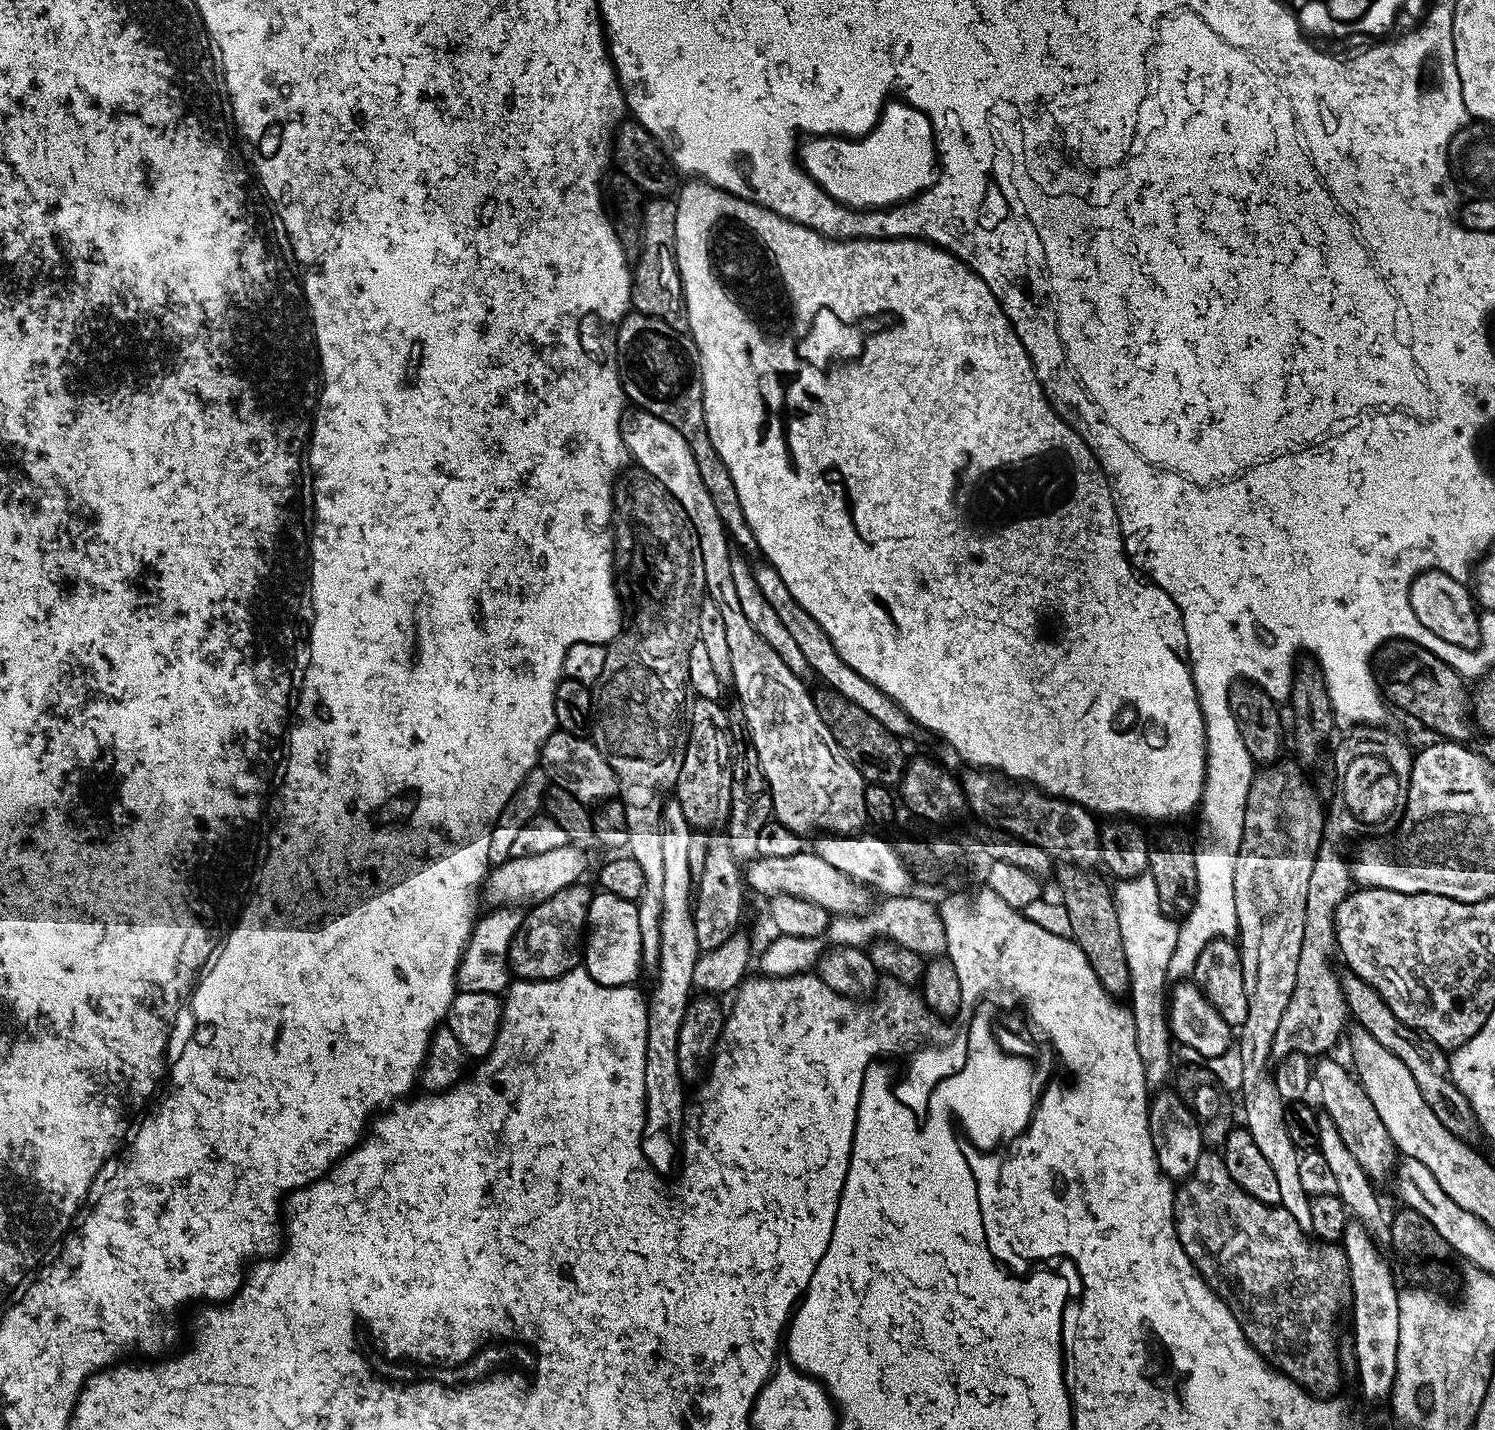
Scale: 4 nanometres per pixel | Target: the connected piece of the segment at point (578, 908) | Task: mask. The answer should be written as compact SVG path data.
M584 882L571 884L558 890L558 894L539 901L529 911L533 912L521 919L520 928L516 931L516 936L512 939L512 945L508 951L508 963L513 977L522 980L553 980L559 976L565 976L570 970L581 967L582 949L588 926L588 907L594 895L593 889L588 889L586 884Z

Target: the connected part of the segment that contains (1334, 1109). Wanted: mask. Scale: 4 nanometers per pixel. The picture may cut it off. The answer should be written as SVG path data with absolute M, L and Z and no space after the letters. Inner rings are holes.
M1332 1058L1317 1059L1314 1064L1314 1076L1320 1087L1319 1107L1322 1106L1322 1112L1334 1120L1342 1142L1350 1154L1354 1154L1369 1179L1372 1182L1379 1182L1387 1176L1389 1179L1397 1166L1398 1153L1386 1126L1382 1126L1382 1118L1378 1118L1378 1110L1374 1110L1374 1102L1370 1102L1366 1090L1347 1067L1344 1069L1338 1061L1328 1059Z

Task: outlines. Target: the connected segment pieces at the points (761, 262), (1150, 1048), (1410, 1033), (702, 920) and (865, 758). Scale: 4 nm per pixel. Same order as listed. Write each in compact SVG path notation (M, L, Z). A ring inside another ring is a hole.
M692 178L692 179L689 179L689 180L688 180L688 181L687 181L687 183L688 183L688 185L686 185L686 186L685 186L685 188L684 188L684 189L682 189L682 188L683 188L683 187L681 187L681 188L680 188L680 189L679 189L679 192L680 192L680 191L681 191L681 192L680 192L680 196L679 196L679 195L677 195L677 196L676 196L676 197L675 197L675 201L676 201L676 221L675 221L675 222L674 222L674 230L675 230L675 231L676 231L676 247L675 247L675 249L674 249L674 251L675 251L675 254L676 254L676 265L677 265L677 266L678 266L678 270L679 270L679 271L680 271L680 285L681 285L681 286L683 286L683 288L684 288L684 305L685 305L685 306L686 306L686 310L687 310L687 311L688 311L688 332L689 332L689 333L690 333L690 340L691 340L691 343L692 343L692 344L693 344L693 345L694 345L694 347L695 347L695 349L696 349L696 351L697 351L697 353L698 353L698 359L699 359L699 362L700 362L700 377L701 377L701 378L702 378L702 386L703 386L703 387L704 387L704 413L705 413L705 414L706 414L706 430L707 430L707 431L708 431L708 437L709 437L709 438L710 438L710 442L711 442L711 443L712 443L712 445L713 445L713 446L714 446L714 450L715 450L715 451L716 451L716 453L718 453L718 454L719 454L719 456L720 456L720 461L722 461L722 462L723 462L723 464L724 464L724 472L725 472L725 473L726 473L726 476L729 476L729 478L730 478L730 479L732 479L732 484L730 484L730 488L731 488L731 491L733 491L733 492L736 492L736 493L737 493L737 494L738 494L738 502L742 502L742 510L743 510L743 511L744 511L744 513L745 513L745 514L746 514L746 522L747 522L747 523L748 523L748 524L749 524L749 526L751 526L751 528L752 528L752 533L753 533L753 534L754 534L754 538L755 538L755 539L756 539L756 541L757 541L757 542L758 542L758 546L759 546L759 547L760 547L760 556L761 556L761 557L763 557L763 559L764 559L764 560L765 560L765 561L767 561L767 563L769 563L769 564L771 564L771 565L772 565L772 567L773 567L773 568L776 568L776 569L777 569L777 570L778 570L778 574L779 574L779 575L780 575L780 577L781 577L781 578L782 578L782 582L786 582L786 590L790 590L790 594L791 594L791 595L792 595L792 597L794 597L794 598L795 598L795 599L796 599L796 601L797 601L797 602L798 602L798 606L802 606L802 610L806 610L806 611L807 611L807 612L808 612L808 613L809 613L809 614L810 614L810 618L814 618L814 622L818 622L818 626L820 626L820 627L821 627L821 628L822 628L822 630L823 630L823 631L824 631L824 633L826 633L826 634L827 634L827 636L828 636L828 637L829 637L829 638L830 638L830 642L831 642L831 643L832 643L832 644L833 644L833 646L835 646L835 648L836 648L836 649L837 649L837 650L838 650L838 654L839 654L839 655L840 655L840 657L841 657L841 658L842 658L842 662L846 662L846 666L850 666L850 670L854 670L854 671L855 671L855 672L857 672L857 673L858 673L858 674L862 674L862 678L866 678L866 682L870 682L870 683L871 683L871 684L873 684L873 685L874 685L874 686L878 686L878 687L879 687L879 688L880 688L880 689L881 689L881 690L883 690L883 692L884 692L884 693L886 693L886 694L887 694L887 696L889 696L889 698L891 698L891 699L892 699L892 701L894 701L894 703L896 703L896 704L897 704L897 705L898 705L898 707L899 707L899 708L901 708L901 710L902 710L902 711L903 711L903 712L905 712L905 714L907 714L907 715L908 715L908 717L909 717L909 718L911 718L911 720L912 720L912 722L913 722L913 725L916 725L916 726L919 726L919 727L920 727L920 724L921 724L921 726L922 726L922 727L924 727L924 728L925 728L925 730L926 730L926 731L928 731L928 732L933 732L933 734L934 734L934 735L936 735L936 736L941 736L941 738L942 738L942 739L944 739L944 740L945 740L945 742L946 742L946 743L948 743L948 744L949 744L949 746L950 746L950 747L952 747L952 748L953 748L953 750L954 750L954 751L956 751L956 752L957 752L957 754L958 754L958 755L960 755L960 756L961 756L961 758L962 758L962 759L964 759L964 760L965 760L965 762L966 762L966 763L968 763L968 766L971 766L971 767L972 767L972 768L973 768L973 769L976 769L976 770L991 770L991 771L992 771L992 772L993 772L993 773L996 773L996 774L999 774L999 775L1001 775L1001 776L1003 776L1003 777L1005 777L1005 778L1007 778L1007 779L1009 779L1009 780L1011 780L1011 781L1013 781L1013 782L1023 782L1023 783L1024 783L1024 784L1025 784L1025 785L1028 785L1028 786L1031 786L1031 787L1034 787L1034 788L1039 788L1039 789L1040 789L1040 791L1042 791L1042 792L1047 792L1047 793L1048 793L1048 795L1050 795L1050 796L1058 796L1058 797L1060 797L1060 799L1061 799L1061 800L1070 800L1070 801L1072 801L1072 803L1074 803L1074 804L1080 804L1080 805L1082 805L1082 806L1083 806L1083 808L1086 808L1086 809L1088 809L1088 811L1089 811L1089 812L1091 812L1091 813L1093 813L1093 814L1099 814L1099 815L1100 815L1100 816L1101 816L1101 817L1104 817L1104 818L1135 818L1135 819L1136 819L1136 820L1137 820L1137 821L1140 821L1140 822L1145 822L1145 821L1144 821L1144 820L1158 820L1158 821L1154 821L1154 822L1176 822L1176 821L1179 821L1179 820L1180 820L1180 819L1178 819L1178 818L1179 818L1179 816L1188 816L1188 815L1190 815L1190 814L1191 814L1191 812L1192 812L1192 811L1193 811L1193 812L1194 812L1194 813L1195 813L1195 812L1196 812L1196 811L1197 811L1197 808L1198 808L1198 805L1199 805L1199 803L1200 803L1200 797L1201 797L1201 796L1203 796L1203 795L1204 795L1204 775L1205 775L1205 774L1206 774L1206 730L1205 730L1205 729L1204 729L1204 719L1203 719L1203 718L1202 718L1202 710L1201 710L1201 709L1200 709L1200 703L1199 703L1199 702L1198 702L1198 694L1197 694L1197 693L1196 693L1196 691L1195 691L1195 690L1194 690L1194 678L1193 678L1193 677L1192 677L1192 668L1191 668L1191 667L1190 667L1190 664L1189 664L1189 661L1188 661L1188 659L1189 659L1189 655L1188 655L1188 643L1187 643L1187 642L1186 642L1186 630L1185 630L1185 629L1184 629L1184 623L1183 623L1183 622L1182 622L1182 614L1181 614L1181 613L1180 613L1180 607L1179 607L1179 606L1178 606L1178 605L1177 605L1177 604L1176 604L1176 603L1175 603L1175 602L1174 602L1174 598L1170 598L1170 594L1166 594L1166 590L1162 590L1162 589L1161 589L1161 588L1160 588L1160 587L1159 587L1159 586L1157 586L1157 585L1156 585L1156 584L1154 584L1154 583L1151 583L1151 582L1145 582L1145 581L1144 581L1144 580L1143 580L1143 579L1141 579L1141 577L1140 577L1140 576L1139 576L1139 575L1138 575L1138 572L1137 572L1137 569L1135 569L1135 568L1133 568L1133 566L1132 566L1132 561L1131 561L1131 560L1129 560L1129 559L1128 559L1128 557L1127 557L1127 556L1125 556L1125 554L1124 554L1124 536L1123 536L1123 534L1122 534L1122 533L1121 533L1121 532L1120 532L1120 523L1119 523L1119 522L1118 522L1118 514L1117 514L1117 513L1116 513L1116 497L1115 497L1115 496L1113 496L1113 494L1112 494L1112 487L1110 487L1110 486L1109 486L1109 484L1108 484L1108 479L1106 479L1106 477L1104 477L1104 472L1103 472L1103 470L1102 470L1102 469L1101 469L1101 468L1100 468L1100 464L1099 464L1099 463L1098 463L1098 461L1097 461L1097 460L1096 460L1096 455L1094 455L1094 454L1093 454L1093 452L1092 452L1092 451L1091 451L1091 450L1090 450L1090 446L1086 446L1086 442L1085 442L1085 441L1084 441L1084 440L1083 440L1083 439L1082 439L1082 437L1080 437L1080 435L1079 435L1079 434L1077 434L1077 433L1076 433L1076 431L1074 431L1074 429L1073 429L1073 428L1071 428L1071 427L1070 427L1070 425L1068 425L1068 424L1065 424L1065 423L1064 423L1064 419L1062 419L1062 417L1060 417L1060 416L1059 416L1059 414L1057 414L1057 413L1056 413L1056 409L1055 409L1055 408L1053 408L1053 406L1052 406L1052 403L1050 403L1050 402L1049 402L1049 400L1048 400L1048 395L1046 395L1046 393L1045 393L1045 392L1044 392L1044 387L1042 387L1042 385L1041 385L1041 384L1040 384L1040 380L1039 380L1039 379L1038 379L1038 377L1037 377L1037 376L1036 376L1036 371L1034 371L1034 369L1033 369L1033 368L1032 368L1032 363L1031 363L1031 362L1030 362L1030 358L1029 358L1029 357L1028 357L1028 355L1027 355L1027 354L1026 354L1026 350L1025 350L1025 349L1024 349L1024 347L1023 347L1023 346L1022 346L1022 342L1021 342L1021 341L1020 341L1020 339L1019 339L1019 338L1018 338L1018 334L1017 334L1017 333L1016 333L1016 331L1015 331L1015 330L1014 330L1014 326L1013 326L1013 325L1012 325L1012 324L1011 324L1011 323L1010 323L1010 321L1008 321L1008 319L1007 319L1007 318L1006 318L1006 314L1005 314L1005 313L1004 313L1004 311L1003 311L1003 310L1002 310L1002 306L1001 306L1001 305L1000 305L1000 303L999 303L999 302L998 302L998 298L994 298L994 294L993 294L993 293L992 293L992 291L991 291L991 290L990 290L990 286L986 286L986 282L985 282L985 281L984 281L984 279L983 279L983 278L982 278L982 277L980 277L980 275L979 275L979 274L978 274L978 273L976 273L976 272L974 272L974 271L972 271L972 269L971 269L971 268L969 268L969 267L968 267L968 265L966 265L966 264L963 264L963 263L962 263L962 261L961 261L961 260L960 260L960 259L958 259L958 258L957 258L957 257L956 257L956 256L955 256L955 255L954 255L954 253L953 253L953 252L952 252L952 251L950 251L950 250L949 250L949 249L948 249L948 248L947 248L947 247L945 247L945 248L939 248L939 247L940 247L940 246L941 246L941 245L940 245L940 244L939 244L939 243L936 243L936 242L929 242L929 241L927 241L927 240L925 240L925 239L923 239L923 238L921 238L921 239L919 239L919 240L911 240L911 239L910 239L910 238L898 238L898 239L897 239L897 240L833 240L833 239L831 239L831 238L829 238L829 237L827 237L827 236L824 236L824 235L822 235L822 234L821 234L821 233L820 233L820 232L815 232L815 231L814 231L814 230L813 230L813 228L808 228L808 227L807 227L807 226L805 226L805 225L804 225L804 224L799 224L799 223L798 223L798 222L794 222L794 221L793 221L793 220L791 220L791 219L790 219L790 218L786 218L786 217L785 217L785 216L780 216L780 215L778 215L778 213L777 213L777 212L775 212L775 211L774 211L774 210L770 210L770 209L769 209L769 208L766 208L766 207L764 207L764 205L763 205L763 204L757 204L757 203L756 203L756 201L755 201L755 200L753 200L753 199L751 199L751 198L745 198L745 197L742 197L742 196L735 196L735 195L734 195L734 194L730 194L730 193L729 193L729 192L723 192L723 190L721 190L721 188L716 188L716 187L714 187L714 185L712 185L712 184L707 184L707 182L706 182L706 181L705 181L705 180L698 180L698 179L695 179L695 178ZM1060 468L1072 468L1072 497L1070 497L1070 498L1069 498L1069 500L1068 500L1068 501L1066 501L1066 502L1065 502L1065 504L1064 504L1064 505L1062 505L1062 506L1061 506L1061 508L1060 508ZM1024 507L1028 507L1028 508L1029 508L1029 510L1030 510L1030 511L1032 511L1032 512L1048 512L1048 513L1046 513L1046 514L1045 514L1045 516L1028 516L1028 517L1026 517L1026 518L1025 518L1025 520L1020 520L1020 508L1024 508Z
M1149 873L1134 879L1121 880L1113 887L1113 900L1118 914L1119 930L1122 933L1123 950L1126 953L1126 964L1130 971L1131 986L1128 991L1130 1011L1134 1018L1135 1042L1138 1056L1142 1059L1146 1084L1150 1092L1165 1087L1165 1080L1171 1075L1170 1054L1172 1058L1171 1032L1168 1029L1168 1000L1164 986L1168 984L1170 957L1177 946L1179 923L1166 916L1160 908L1158 889Z
M1348 974L1343 977L1342 983L1351 1019L1356 1020L1359 1027L1374 1034L1374 1038L1378 1038L1378 1042L1382 1042L1382 1046L1386 1046L1386 1050L1390 1050L1390 1054L1394 1054L1394 1058L1401 1060L1406 1065L1406 1070L1414 1074L1414 1082L1418 1082L1422 1098L1426 1098L1430 1110L1434 1110L1438 1122L1442 1122L1446 1130L1461 1138L1472 1138L1470 1136L1478 1132L1478 1121L1466 1094L1462 1094L1462 1090L1458 1090L1458 1086L1452 1081L1452 1071L1448 1069L1449 1053L1429 1040L1423 1032L1417 1032L1403 1024L1386 1006L1383 998L1364 980Z
M712 842L709 853L706 854L702 880L694 885L694 938L698 938L701 953L721 946L741 927L740 915L744 912L744 892L746 893L746 880L742 875L741 865L732 857L730 846L726 842Z
M817 691L814 696L818 714L830 730L834 742L844 751L846 758L850 758L858 774L862 774L862 778L869 784L899 785L900 779L904 776L906 763L904 748L900 745L903 744L901 737L886 730L882 722L878 722L878 718L870 718L870 714L862 710L862 706L839 696L837 692L823 691Z

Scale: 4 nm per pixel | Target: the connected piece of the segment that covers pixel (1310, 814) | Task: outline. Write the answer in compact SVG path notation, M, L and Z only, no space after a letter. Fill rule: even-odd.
M1277 763L1257 771L1252 777L1252 785L1246 794L1246 810L1242 826L1242 842L1236 859L1232 862L1234 874L1234 906L1238 914L1236 931L1240 949L1240 969L1246 994L1246 1022L1238 1029L1238 1047L1242 1056L1243 1079L1242 1096L1244 1096L1243 1123L1248 1133L1254 1137L1258 1150L1270 1162L1278 1178L1279 1207L1290 1210L1294 1222L1305 1234L1311 1233L1310 1198L1302 1190L1302 1178L1298 1178L1298 1166L1302 1155L1296 1148L1286 1130L1284 1108L1286 1102L1278 1094L1276 1081L1270 1075L1270 1061L1273 1059L1272 1047L1274 1034L1278 1034L1278 1022L1290 1003L1290 994L1294 994L1294 978L1298 974L1298 954L1302 954L1302 938L1306 926L1306 893L1310 890L1312 861L1322 847L1320 839L1324 836L1324 812L1320 809L1320 800L1312 793L1310 785L1300 773L1301 765Z

